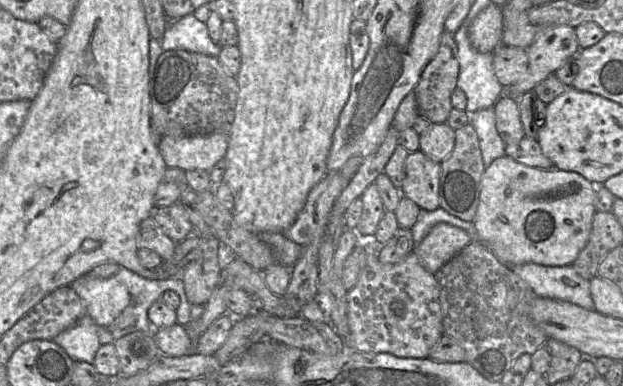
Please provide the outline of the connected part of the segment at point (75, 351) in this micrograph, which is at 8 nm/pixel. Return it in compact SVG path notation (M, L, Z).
M88 315L61 332L53 341L73 361L84 361L90 364L93 364L96 352L101 346L98 338L98 325Z

